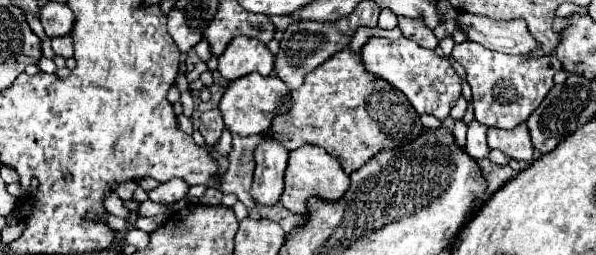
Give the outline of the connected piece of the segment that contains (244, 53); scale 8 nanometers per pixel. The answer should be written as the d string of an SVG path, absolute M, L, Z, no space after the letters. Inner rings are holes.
M237 36L219 56L217 70L229 82L243 78L251 72L269 76L273 72L273 60L275 56L267 50L263 42L249 36Z

